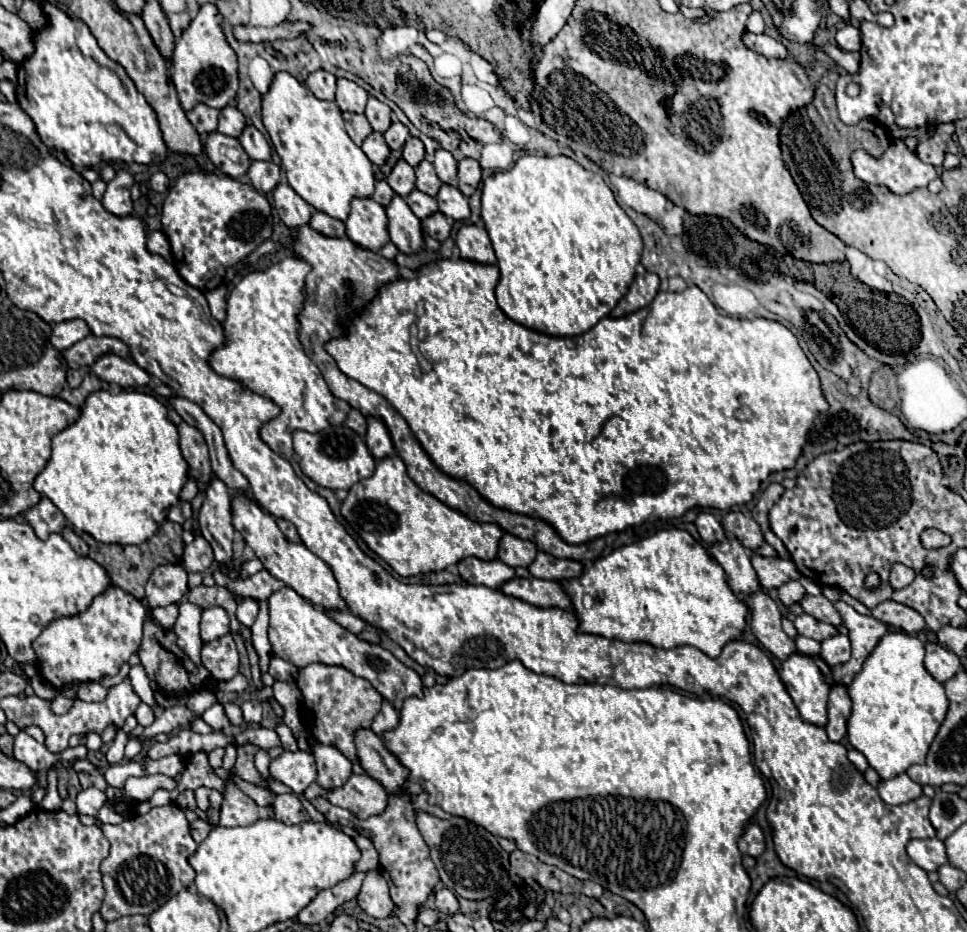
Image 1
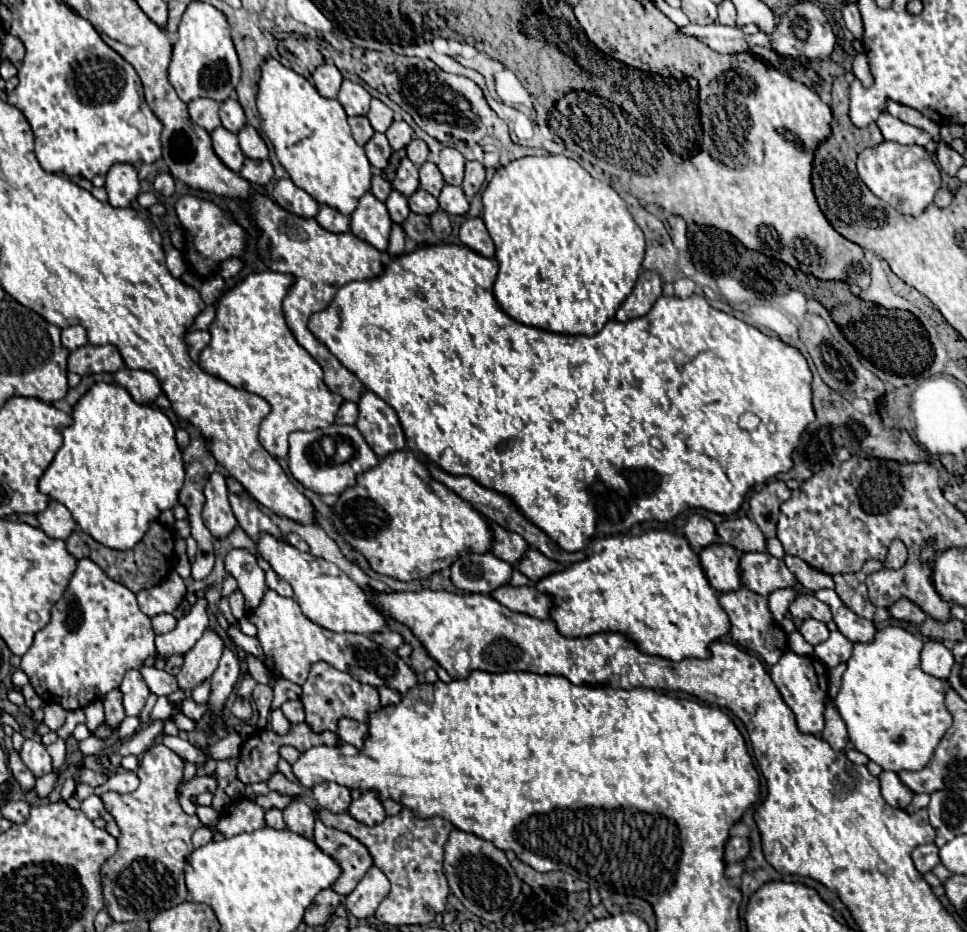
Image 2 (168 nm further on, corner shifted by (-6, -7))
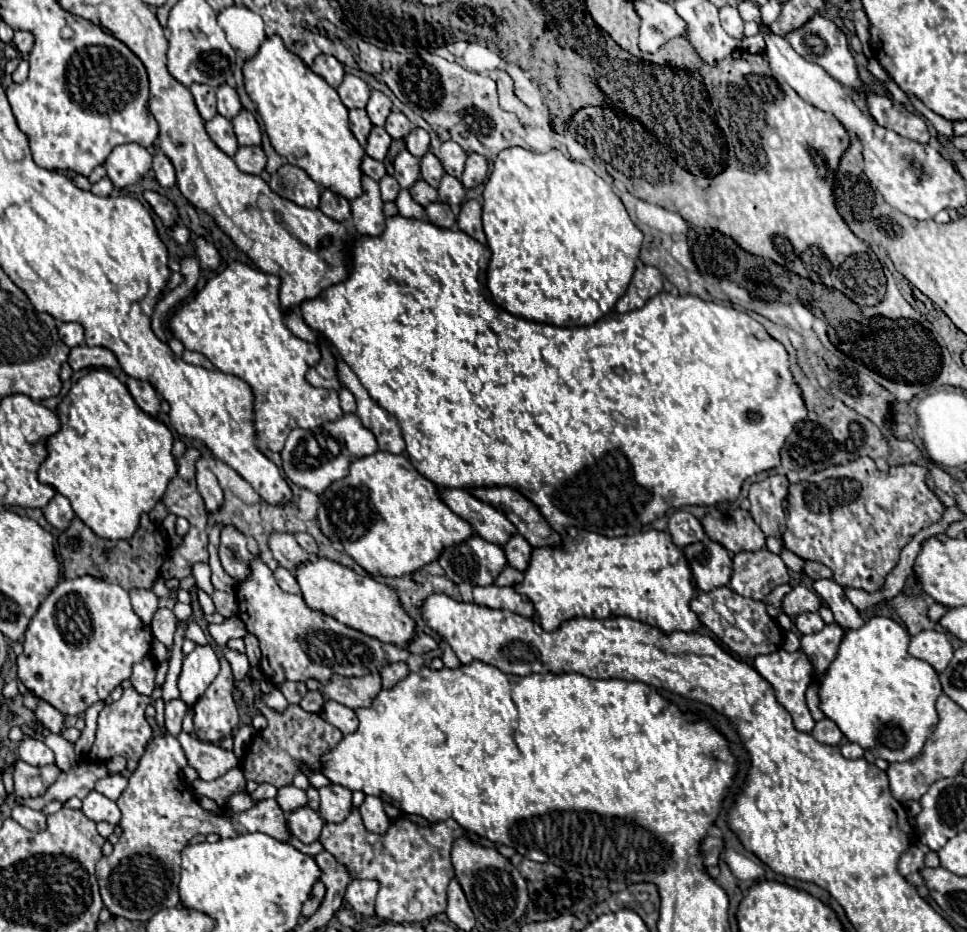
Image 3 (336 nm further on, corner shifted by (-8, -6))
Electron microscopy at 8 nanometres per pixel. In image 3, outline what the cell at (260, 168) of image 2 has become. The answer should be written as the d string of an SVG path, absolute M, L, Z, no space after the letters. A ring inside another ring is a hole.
M241 146L237 150L237 154L233 156L233 160L235 160L237 168L247 174L261 174L267 164L265 152L261 148L253 148L253 146Z

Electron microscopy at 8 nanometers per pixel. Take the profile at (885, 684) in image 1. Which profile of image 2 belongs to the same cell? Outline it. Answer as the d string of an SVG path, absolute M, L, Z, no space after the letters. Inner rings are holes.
M883 627L875 633L871 643L855 643L841 679L841 689L835 697L835 707L847 725L847 733L855 749L863 751L885 771L919 771L931 759L941 737L951 727L951 713L945 707L945 681L923 673L919 655L923 641L903 627Z

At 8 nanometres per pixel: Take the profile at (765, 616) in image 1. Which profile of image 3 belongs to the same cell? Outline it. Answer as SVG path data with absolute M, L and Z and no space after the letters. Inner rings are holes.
M723 586L723 588L715 588L711 592L697 592L697 598L691 602L691 608L693 612L699 616L699 620L711 628L719 640L729 646L733 652L737 652L741 658L755 658L759 654L773 654L777 652L781 646L783 646L783 638L785 638L785 632L783 628L767 614L765 610L765 604L759 602L759 600L751 600L751 598L745 598L737 592L733 592L729 586ZM717 604L723 604L727 606L729 610L729 618L725 618L723 614L719 614L715 610Z

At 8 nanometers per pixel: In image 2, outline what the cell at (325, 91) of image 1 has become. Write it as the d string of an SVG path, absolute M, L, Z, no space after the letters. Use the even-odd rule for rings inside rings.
M323 63L319 65L313 73L311 73L311 81L313 85L317 87L317 91L323 95L323 97L337 97L339 93L339 87L341 87L341 73L335 65L329 65L329 63Z

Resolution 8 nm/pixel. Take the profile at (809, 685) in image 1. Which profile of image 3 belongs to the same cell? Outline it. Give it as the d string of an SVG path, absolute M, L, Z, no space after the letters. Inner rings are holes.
M777 650L777 652L767 654L767 656L757 656L753 668L773 686L779 704L791 714L791 718L795 722L795 728L799 732L811 732L813 726L815 726L815 720L813 720L813 716L811 716L809 708L807 708L805 692L807 692L807 688L813 682L815 670L813 670L813 664L809 662L809 658L805 658L805 652L803 650L797 650L797 652Z

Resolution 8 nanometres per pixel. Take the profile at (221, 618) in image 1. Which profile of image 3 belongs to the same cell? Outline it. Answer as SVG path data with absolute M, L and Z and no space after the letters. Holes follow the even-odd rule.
M195 646L191 654L183 658L183 670L179 676L179 692L185 704L195 704L197 698L219 674L219 658L213 646Z

